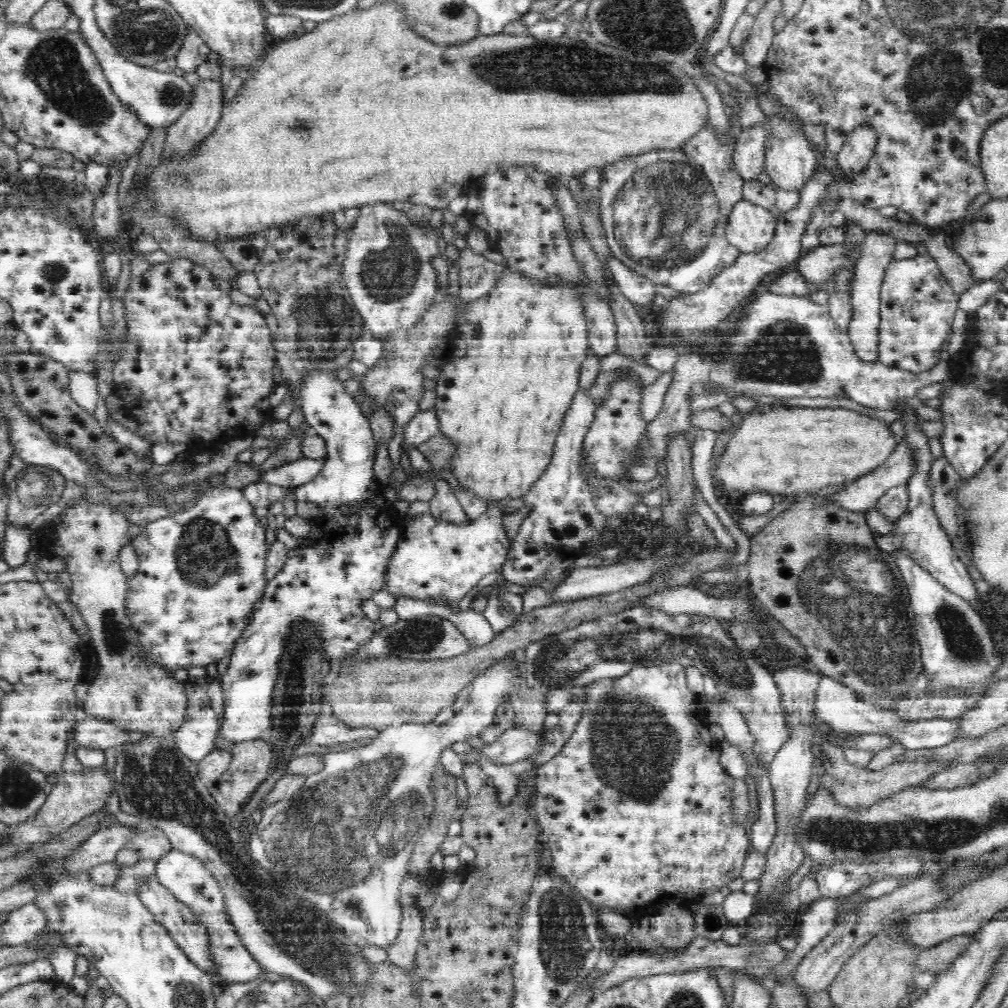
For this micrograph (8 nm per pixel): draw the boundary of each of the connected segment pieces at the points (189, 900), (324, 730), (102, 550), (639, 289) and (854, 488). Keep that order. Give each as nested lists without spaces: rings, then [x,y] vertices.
[[[172,849],[166,856],[158,860],[154,874],[159,883],[174,896],[185,903],[210,936],[210,953],[212,961],[218,967],[218,981],[222,985],[246,982],[254,977],[260,977],[262,967],[243,946],[235,926],[230,922],[225,898],[218,881],[211,876],[210,871],[196,857]]]
[[[317,716],[312,730],[312,735],[305,739],[304,744],[334,746],[358,742],[362,738],[374,739],[378,734],[377,730],[371,727],[346,726],[334,716]]]
[[[68,504],[68,512],[64,514],[60,526],[54,528],[52,548],[46,545],[47,557],[64,558],[66,562],[65,572],[69,574],[71,586],[71,600],[83,621],[89,628],[90,644],[97,654],[99,672],[96,678],[89,682],[88,695],[84,702],[84,711],[89,717],[105,719],[108,722],[126,729],[130,733],[154,734],[156,737],[172,738],[176,729],[184,722],[187,709],[187,696],[185,682],[176,681],[171,670],[163,669],[163,666],[150,665],[145,657],[142,657],[141,649],[138,649],[134,630],[131,628],[129,618],[125,610],[127,580],[120,566],[120,550],[128,542],[128,518],[124,514],[118,514],[116,506],[112,504]]]
[[[612,252],[606,262],[606,267],[610,269],[610,275],[614,277],[620,293],[626,299],[638,304],[652,304],[652,298],[657,295],[655,284],[652,281],[624,265],[612,255]]]
[[[905,438],[898,442],[897,448],[898,450],[895,450],[889,460],[878,470],[858,478],[857,482],[852,482],[831,496],[831,502],[852,513],[864,514],[870,506],[877,504],[877,500],[890,488],[905,486],[916,470],[916,461],[912,451],[907,447]]]

